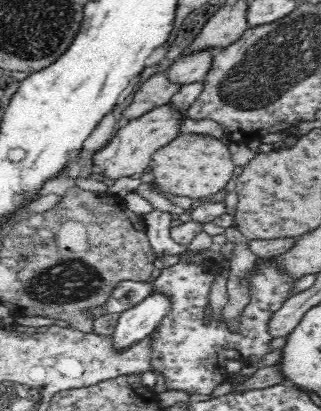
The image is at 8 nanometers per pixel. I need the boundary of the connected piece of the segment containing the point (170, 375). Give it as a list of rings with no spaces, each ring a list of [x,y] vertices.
[[[258,261],[255,265],[258,272],[249,277],[252,295],[241,318],[240,333],[230,333],[224,321],[216,324],[212,320],[209,326],[204,326],[204,308],[216,277],[215,266],[177,263],[153,276],[153,293],[166,293],[173,297],[172,312],[152,333],[155,348],[152,366],[165,375],[165,385],[170,390],[186,389],[191,394],[210,395],[226,379],[223,368],[226,359],[249,364],[254,359],[260,361],[271,352],[269,344],[273,339],[267,332],[268,321],[288,299],[289,290],[296,279],[280,274],[271,263],[261,265]]]

